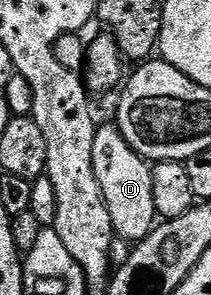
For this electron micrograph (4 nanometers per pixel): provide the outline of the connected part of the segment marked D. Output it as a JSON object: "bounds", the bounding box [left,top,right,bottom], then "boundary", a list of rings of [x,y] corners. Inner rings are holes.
{"bounds":[93,123,157,242],"boundary":[[[100,123],[93,138],[93,168],[97,182],[103,191],[105,202],[109,206],[109,218],[113,218],[116,237],[123,236],[130,242],[138,242],[157,226],[155,210],[155,183],[151,173],[152,165],[121,134],[114,123]]]}

